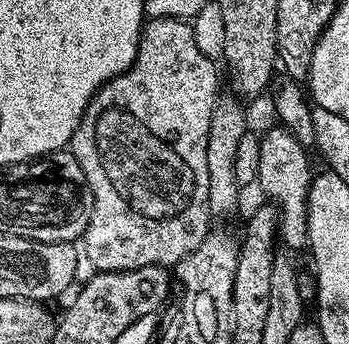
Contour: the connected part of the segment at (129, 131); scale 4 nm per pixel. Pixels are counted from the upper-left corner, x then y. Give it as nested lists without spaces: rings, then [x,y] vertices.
[[[154,16],[141,29],[141,41],[137,47],[137,56],[133,65],[123,74],[111,78],[91,98],[79,126],[71,141],[71,151],[79,166],[83,166],[83,174],[87,178],[87,186],[91,186],[93,209],[89,225],[83,237],[83,256],[93,270],[97,272],[126,272],[143,266],[176,266],[194,252],[211,231],[209,215],[209,183],[207,182],[207,138],[211,130],[211,114],[217,107],[218,65],[199,46],[195,46],[193,25],[189,20],[176,20],[174,16]]]

